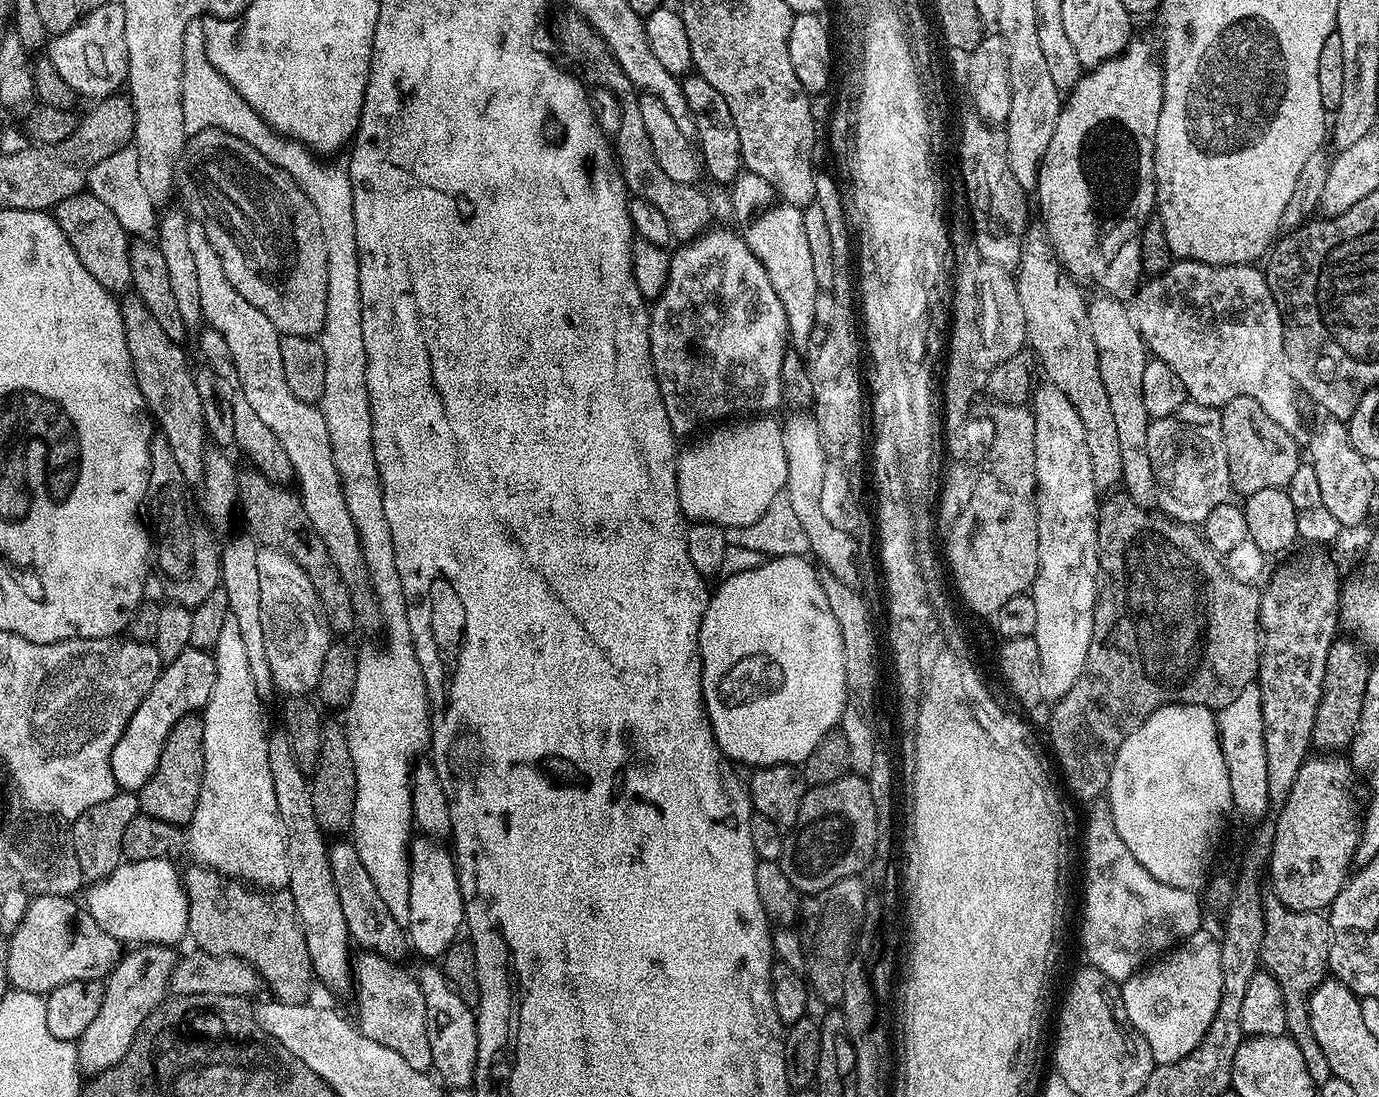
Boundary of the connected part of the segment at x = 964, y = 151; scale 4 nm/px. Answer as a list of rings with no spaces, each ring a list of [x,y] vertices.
[[[969,114],[964,120],[964,129],[960,132],[960,161],[961,178],[965,182],[969,206],[972,208],[972,233],[975,251],[983,262],[994,262],[998,266],[1011,269],[1019,265],[1024,237],[1029,235],[1028,200],[1026,190],[1014,178],[1014,170],[1010,170],[1008,161],[1008,134],[1003,127],[988,124],[975,114]]]

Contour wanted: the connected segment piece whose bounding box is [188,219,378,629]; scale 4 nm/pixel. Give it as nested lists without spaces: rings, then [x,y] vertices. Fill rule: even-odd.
[[[193,219],[188,222],[188,240],[198,274],[198,298],[202,298],[202,314],[207,327],[218,330],[218,334],[226,338],[234,366],[238,366],[242,394],[246,394],[250,410],[262,418],[270,434],[274,434],[274,438],[278,438],[282,444],[282,450],[286,450],[295,481],[300,482],[298,495],[306,518],[310,518],[314,530],[318,530],[318,538],[326,542],[330,558],[346,582],[359,627],[372,628],[375,624],[377,627],[378,609],[366,579],[358,530],[354,526],[354,518],[350,518],[350,510],[346,508],[340,475],[334,466],[334,450],[330,446],[326,418],[316,404],[307,404],[302,402],[302,398],[294,398],[290,386],[286,386],[286,374],[282,370],[281,333],[277,332],[270,318],[262,314],[262,310],[250,306],[250,302],[246,302],[246,298],[242,298],[242,294],[230,286],[226,270],[222,270],[222,258],[218,258],[218,250],[210,246],[206,230],[202,230],[198,221]]]

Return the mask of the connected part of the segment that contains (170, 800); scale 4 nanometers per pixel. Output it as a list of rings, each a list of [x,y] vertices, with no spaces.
[[[193,714],[190,716],[183,716],[179,722],[174,725],[174,727],[170,730],[170,734],[166,738],[166,742],[162,746],[162,750],[160,751],[160,757],[158,758],[158,766],[154,770],[154,774],[150,777],[150,779],[146,782],[146,786],[141,788],[138,795],[140,798],[140,811],[143,815],[149,816],[150,818],[158,818],[162,822],[170,822],[171,824],[178,824],[181,826],[187,826],[192,823],[192,815],[194,814],[194,810],[196,809],[196,803],[198,802],[198,798],[200,797],[200,787],[202,786],[202,782],[204,781],[204,722],[203,719],[199,715]]]

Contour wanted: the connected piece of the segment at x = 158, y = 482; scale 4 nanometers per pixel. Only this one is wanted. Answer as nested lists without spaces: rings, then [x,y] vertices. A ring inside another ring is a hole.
[[[159,434],[153,435],[150,442],[146,516],[150,521],[150,556],[155,571],[156,568],[160,571],[167,599],[184,608],[197,608],[215,588],[220,587],[220,553],[194,499],[193,489],[186,478],[182,478],[182,470],[170,451],[170,442]]]

